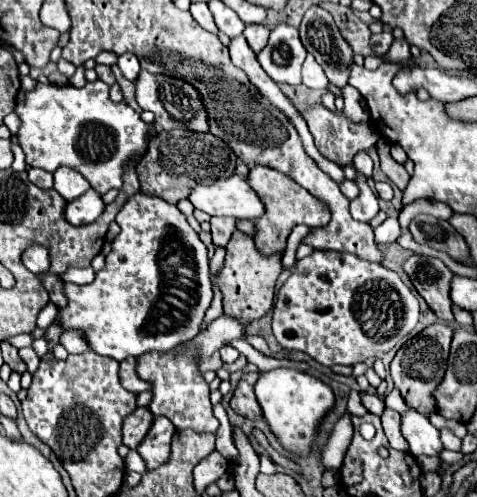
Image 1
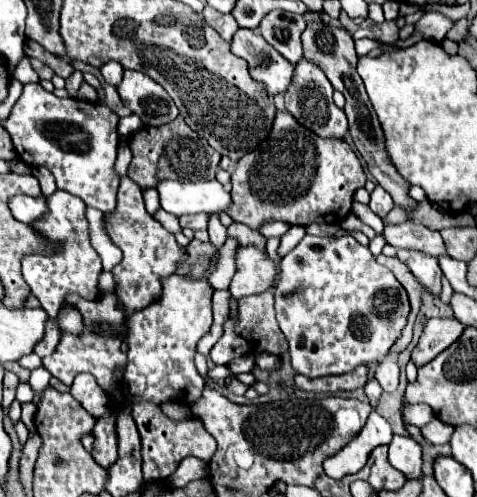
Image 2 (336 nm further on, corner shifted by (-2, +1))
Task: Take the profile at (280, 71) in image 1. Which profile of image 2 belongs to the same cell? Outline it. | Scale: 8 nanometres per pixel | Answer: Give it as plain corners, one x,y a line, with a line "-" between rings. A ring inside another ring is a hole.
272,10
266,14
258,26
262,38
272,44
286,60
296,64
302,58
300,36
306,28
302,14
292,14
286,10

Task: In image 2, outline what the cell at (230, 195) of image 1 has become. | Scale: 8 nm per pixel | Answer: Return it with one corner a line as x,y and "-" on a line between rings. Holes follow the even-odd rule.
162,180
156,186
160,194
160,206
174,214
198,214
198,212
222,212
230,206
230,194
222,188
218,180
206,182
178,182
178,180

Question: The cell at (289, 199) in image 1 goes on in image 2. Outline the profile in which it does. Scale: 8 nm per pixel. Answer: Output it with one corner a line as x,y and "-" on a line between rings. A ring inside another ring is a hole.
276,112
268,138
254,152
240,158
232,172
232,204
224,210
234,222
242,222
252,230
258,230
268,220
282,220
292,226
308,226
312,222
340,224
352,208
352,196
366,184
366,174
360,160
344,140
322,138
302,124
298,124
290,112

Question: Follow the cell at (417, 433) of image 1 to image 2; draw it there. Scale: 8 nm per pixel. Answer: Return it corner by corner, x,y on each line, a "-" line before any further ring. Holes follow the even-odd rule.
390,352
384,356
382,362
378,362
374,370
374,378
382,386
384,392
394,392
398,388
398,354

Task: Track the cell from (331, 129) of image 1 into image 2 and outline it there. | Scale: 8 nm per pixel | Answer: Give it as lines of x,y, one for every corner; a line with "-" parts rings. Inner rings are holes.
302,58
296,68
294,68
294,78
290,88
284,94
286,100
286,110
308,130
316,132
318,136
334,136
334,138
344,138
344,134
348,132
348,120
344,110
340,110
334,102
332,102
332,84
328,82
326,74
310,60

